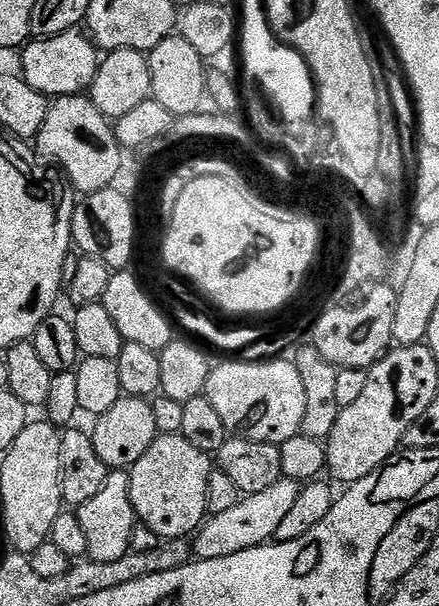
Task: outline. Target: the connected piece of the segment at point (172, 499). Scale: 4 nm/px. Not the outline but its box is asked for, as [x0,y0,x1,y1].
[129,434,211,540]

